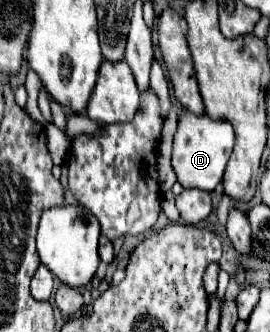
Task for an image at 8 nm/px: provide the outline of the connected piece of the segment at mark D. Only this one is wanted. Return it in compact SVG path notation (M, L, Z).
M183 110L179 116L179 126L173 138L173 170L183 188L199 188L211 192L223 178L227 160L233 150L233 126L229 120L213 120L207 114L189 114Z

